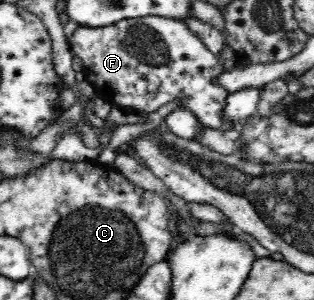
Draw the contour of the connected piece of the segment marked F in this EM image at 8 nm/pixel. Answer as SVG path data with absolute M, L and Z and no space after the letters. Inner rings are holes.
M148 16L123 19L110 26L78 25L74 34L67 40L73 54L82 60L85 78L94 87L98 101L106 101L122 107L125 111L144 110L150 114L172 98L181 96L183 98L181 105L192 109L196 117L202 121L202 125L207 128L226 132L226 130L240 130L244 126L245 120L238 121L237 125L234 125L230 119L224 119L229 92L218 81L222 71L217 62L217 55L186 23L171 18Z

